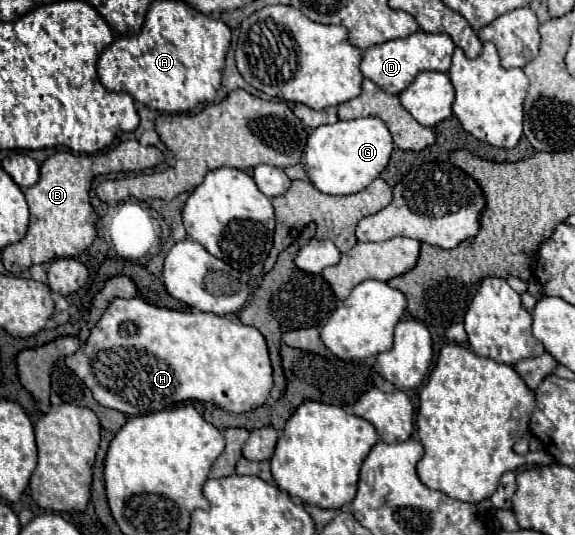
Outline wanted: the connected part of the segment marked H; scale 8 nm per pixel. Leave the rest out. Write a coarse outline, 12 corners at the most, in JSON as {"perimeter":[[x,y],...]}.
{"perimeter":[[112,299],[66,357],[126,415],[262,407],[256,327]]}

